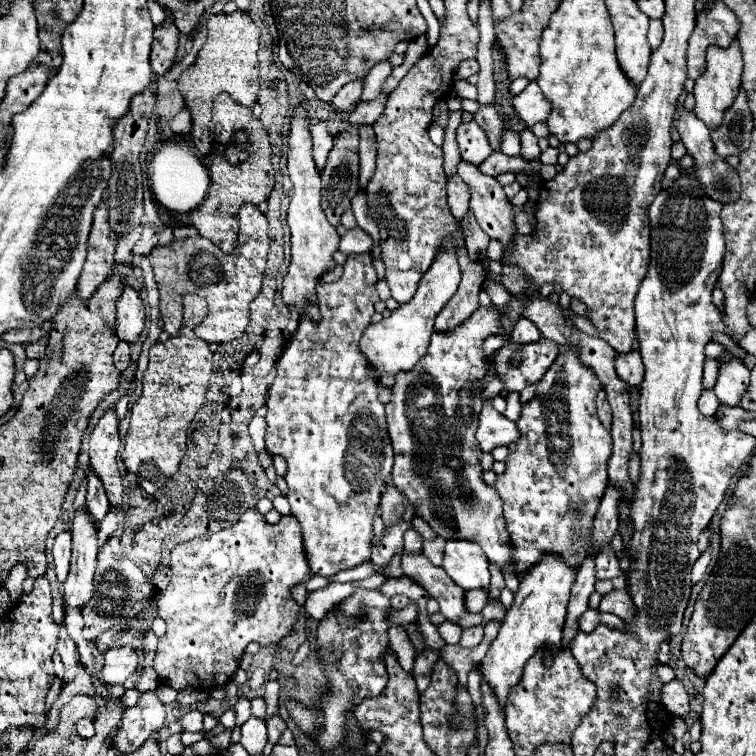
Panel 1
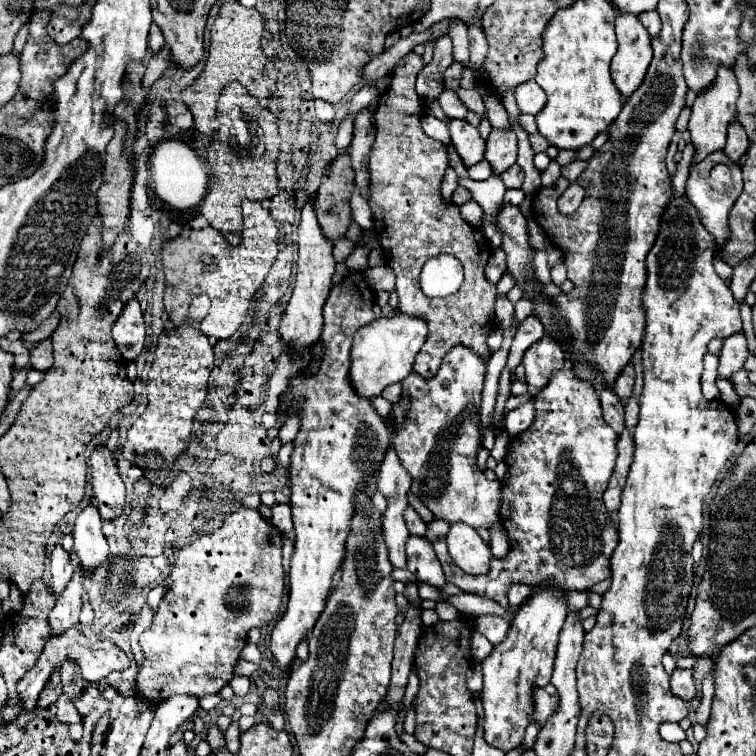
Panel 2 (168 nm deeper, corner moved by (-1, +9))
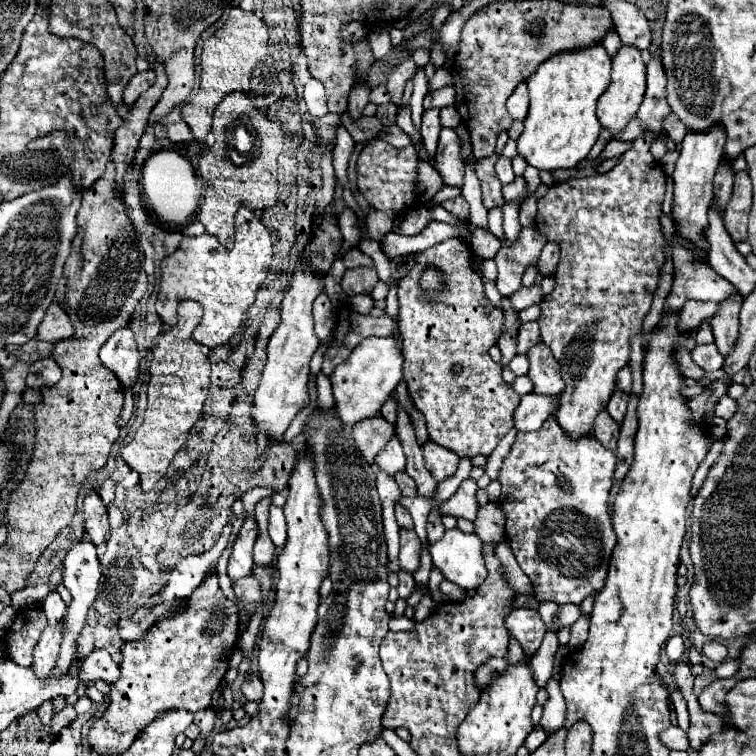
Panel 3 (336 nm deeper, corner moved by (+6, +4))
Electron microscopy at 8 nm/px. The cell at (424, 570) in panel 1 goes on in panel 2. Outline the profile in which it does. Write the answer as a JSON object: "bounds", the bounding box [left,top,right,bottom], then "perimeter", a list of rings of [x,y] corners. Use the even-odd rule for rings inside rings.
{"bounds":[406,535,446,587],"perimeter":[[[410,535],[406,541],[406,559],[408,569],[424,583],[430,583],[434,587],[442,587],[446,583],[442,567],[436,559],[436,553],[432,549],[432,543],[426,537]]]}

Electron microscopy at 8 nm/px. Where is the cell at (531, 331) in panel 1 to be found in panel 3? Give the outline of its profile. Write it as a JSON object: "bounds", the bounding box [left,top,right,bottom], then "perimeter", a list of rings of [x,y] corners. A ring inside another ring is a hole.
{"bounds":[517,322,539,354],"perimeter":[[[521,322],[517,330],[517,354],[527,354],[527,350],[537,342],[539,342],[537,322]]]}

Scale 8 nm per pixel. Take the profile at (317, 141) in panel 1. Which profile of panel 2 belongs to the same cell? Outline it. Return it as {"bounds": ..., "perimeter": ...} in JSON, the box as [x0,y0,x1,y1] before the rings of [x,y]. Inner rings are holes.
{"bounds":[315,99,334,121],"perimeter":[[[315,99],[315,111],[317,118],[320,121],[330,121],[332,117],[334,117],[334,109],[332,109],[332,105],[328,102],[325,102],[322,99]]]}

